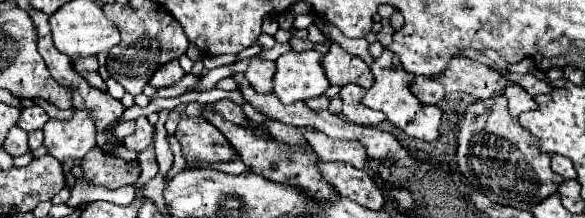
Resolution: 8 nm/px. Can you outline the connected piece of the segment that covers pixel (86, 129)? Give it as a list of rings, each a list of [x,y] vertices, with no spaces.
[[[75,110],[69,120],[49,120],[43,132],[43,144],[57,160],[81,160],[81,156],[95,148],[95,122],[87,110]]]

